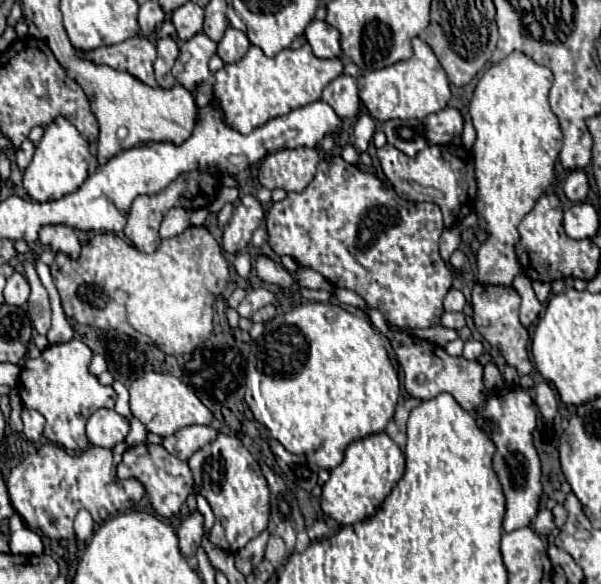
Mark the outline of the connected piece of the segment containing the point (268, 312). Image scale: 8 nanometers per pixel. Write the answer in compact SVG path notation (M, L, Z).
M266 305L266 307L262 307L260 311L252 313L252 315L250 315L250 321L252 321L252 323L266 323L266 321L272 319L274 315L276 315L276 307L274 307L274 305Z

